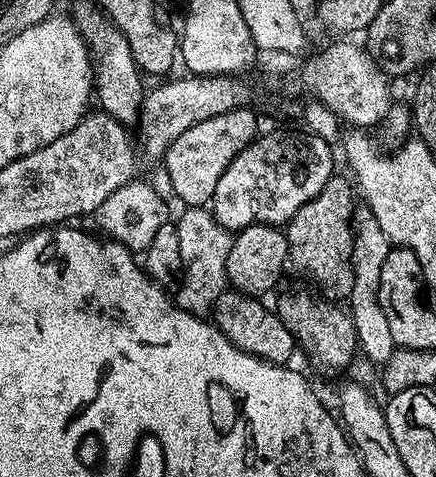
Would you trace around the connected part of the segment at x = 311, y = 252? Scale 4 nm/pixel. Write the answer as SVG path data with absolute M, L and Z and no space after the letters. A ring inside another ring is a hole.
M339 173L332 174L321 193L317 193L313 201L301 205L301 209L297 209L297 213L285 225L290 266L304 271L313 282L319 283L320 289L324 291L320 292L331 301L346 300L354 283L351 262L355 244L353 216L357 200L351 196L353 187L350 182L348 183Z

